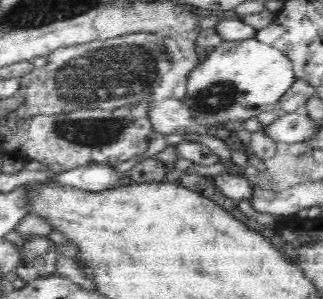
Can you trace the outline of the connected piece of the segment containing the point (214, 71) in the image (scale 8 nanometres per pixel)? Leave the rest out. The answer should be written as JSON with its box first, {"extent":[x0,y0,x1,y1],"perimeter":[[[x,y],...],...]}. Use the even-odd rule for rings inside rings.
{"extent":[183,36,297,123],"perimeter":[[[256,36],[224,41],[190,72],[183,102],[193,115],[209,123],[246,121],[264,112],[268,104],[280,101],[297,78],[292,58],[284,50],[261,42]]]}

